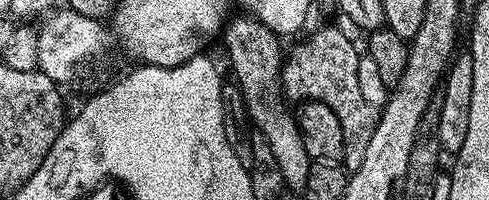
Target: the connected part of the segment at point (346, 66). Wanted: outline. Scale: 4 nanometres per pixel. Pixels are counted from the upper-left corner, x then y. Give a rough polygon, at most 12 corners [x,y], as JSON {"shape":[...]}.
{"shape":[[338,28],[284,60],[287,81],[340,118],[344,164],[360,166],[379,109],[356,79],[359,49]]}

